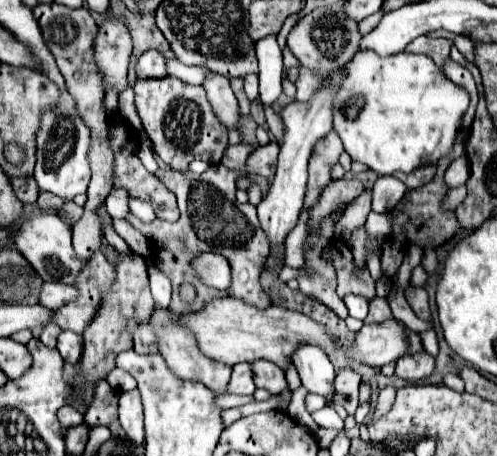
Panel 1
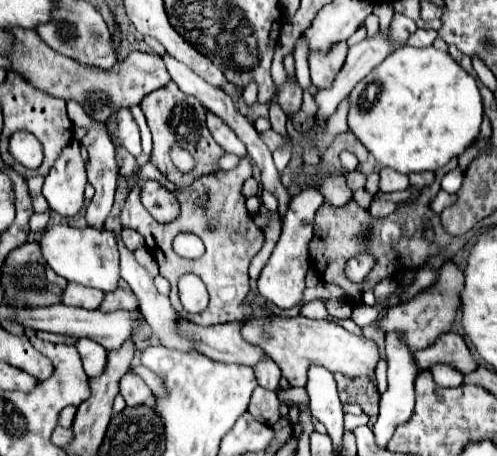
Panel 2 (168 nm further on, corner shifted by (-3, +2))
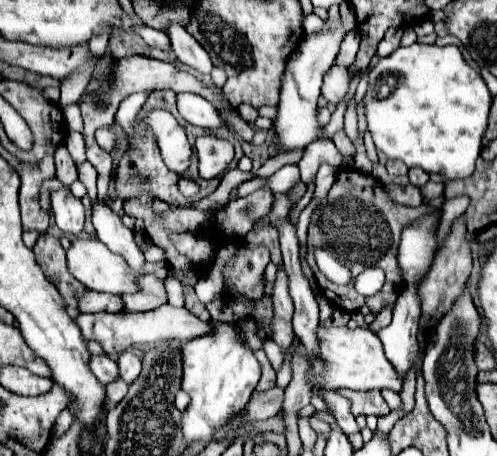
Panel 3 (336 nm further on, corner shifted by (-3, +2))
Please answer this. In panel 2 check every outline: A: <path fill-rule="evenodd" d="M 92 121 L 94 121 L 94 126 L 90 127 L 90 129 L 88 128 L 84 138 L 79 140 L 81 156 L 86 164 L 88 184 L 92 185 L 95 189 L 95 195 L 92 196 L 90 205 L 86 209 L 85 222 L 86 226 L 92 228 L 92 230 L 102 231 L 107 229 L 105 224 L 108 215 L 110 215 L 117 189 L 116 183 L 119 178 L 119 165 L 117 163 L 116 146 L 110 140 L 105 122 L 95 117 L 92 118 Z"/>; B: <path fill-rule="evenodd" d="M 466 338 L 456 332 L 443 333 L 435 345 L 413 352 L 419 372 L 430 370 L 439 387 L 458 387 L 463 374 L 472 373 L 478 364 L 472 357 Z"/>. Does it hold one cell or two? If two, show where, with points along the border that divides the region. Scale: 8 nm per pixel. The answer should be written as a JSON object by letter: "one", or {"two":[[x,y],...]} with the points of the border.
{"A":"one","B":{"two":[[429,369],[437,363],[447,363],[462,374]]}}

